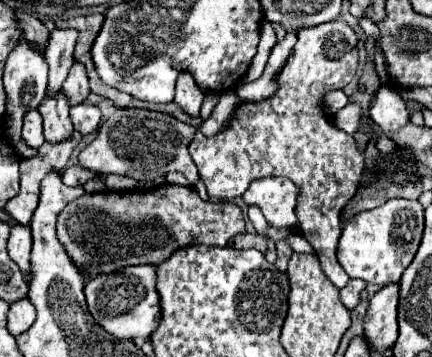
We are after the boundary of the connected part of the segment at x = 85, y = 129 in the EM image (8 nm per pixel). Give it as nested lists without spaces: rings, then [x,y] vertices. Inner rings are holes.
[[[80,103],[76,107],[70,109],[70,119],[74,123],[74,129],[82,135],[90,135],[100,127],[102,121],[102,113],[96,105],[88,105],[88,103]]]

